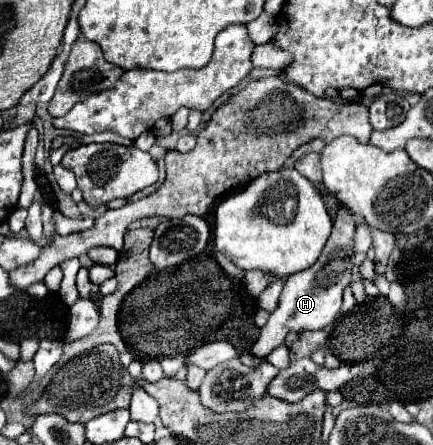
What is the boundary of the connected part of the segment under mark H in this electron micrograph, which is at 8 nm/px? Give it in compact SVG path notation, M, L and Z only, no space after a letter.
M341 207L335 213L333 231L331 231L317 263L311 269L295 273L285 281L283 293L279 297L279 307L271 313L267 325L261 329L261 337L251 347L253 355L267 357L275 347L279 347L285 341L285 335L289 331L325 329L327 325L331 325L337 319L341 301L343 301L343 291L345 291L345 287L349 287L351 275L353 275L353 263L351 263L351 257L355 255L353 237L355 237L353 213Z

